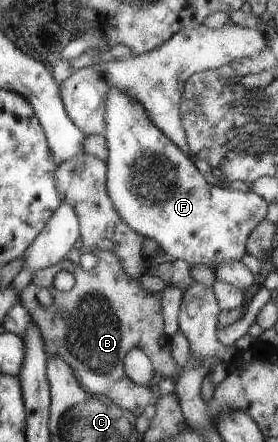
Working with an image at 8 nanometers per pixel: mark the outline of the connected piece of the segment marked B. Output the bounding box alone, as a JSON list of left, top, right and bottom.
[21,249,182,417]

